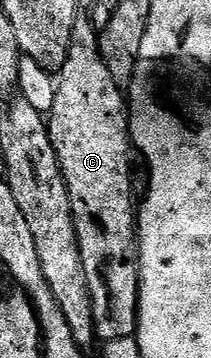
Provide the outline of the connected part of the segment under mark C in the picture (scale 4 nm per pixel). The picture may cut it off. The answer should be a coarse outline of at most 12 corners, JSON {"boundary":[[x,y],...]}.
{"boundary":[[77,16],[47,114],[96,334],[140,320],[130,105]]}

